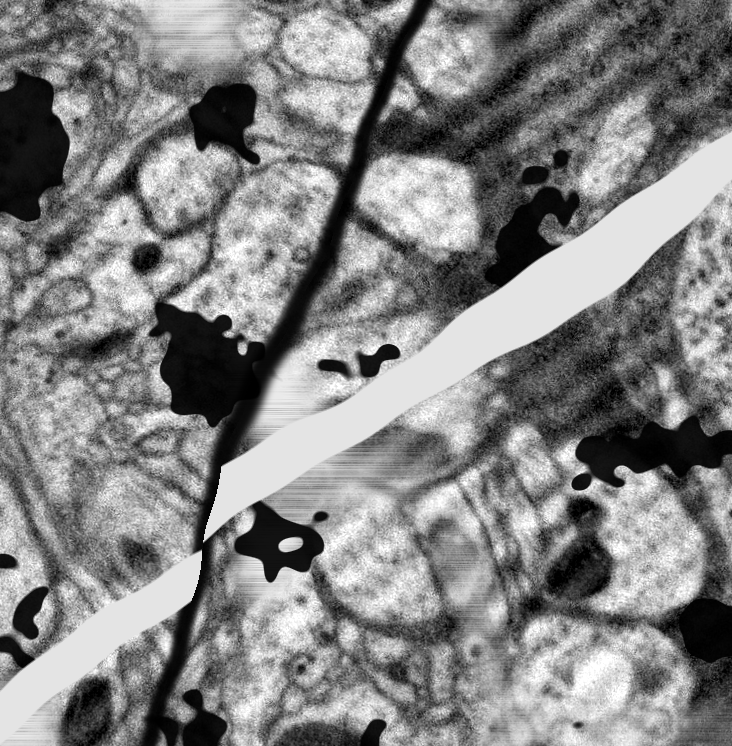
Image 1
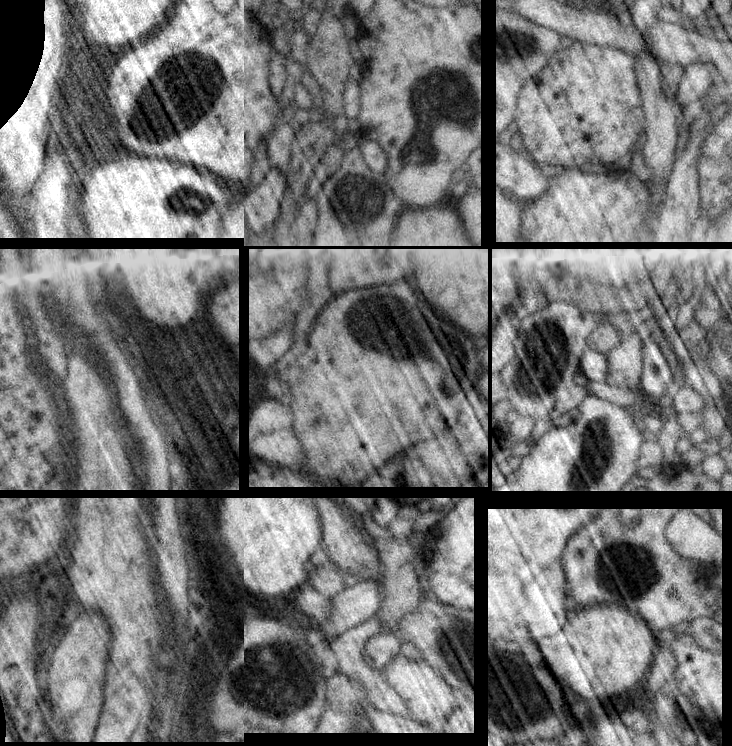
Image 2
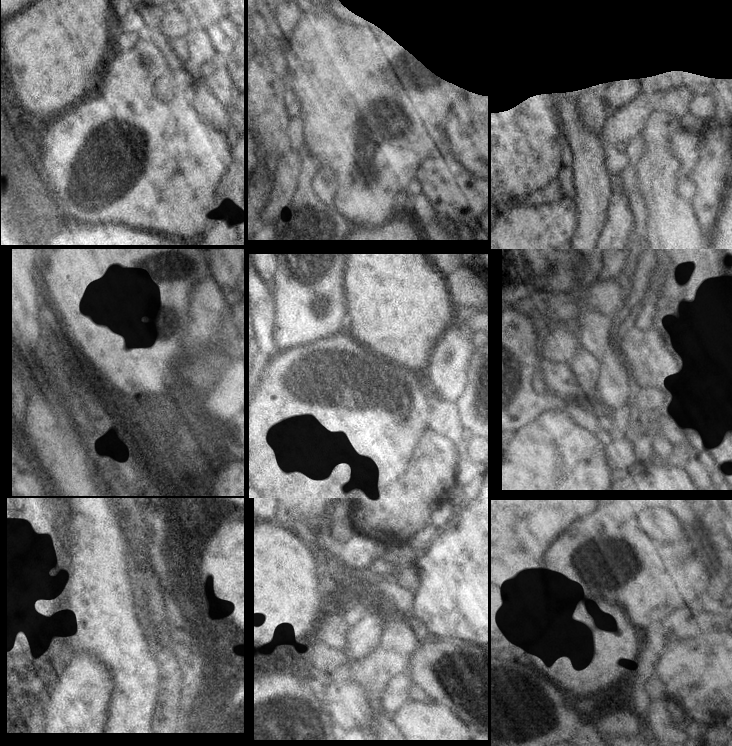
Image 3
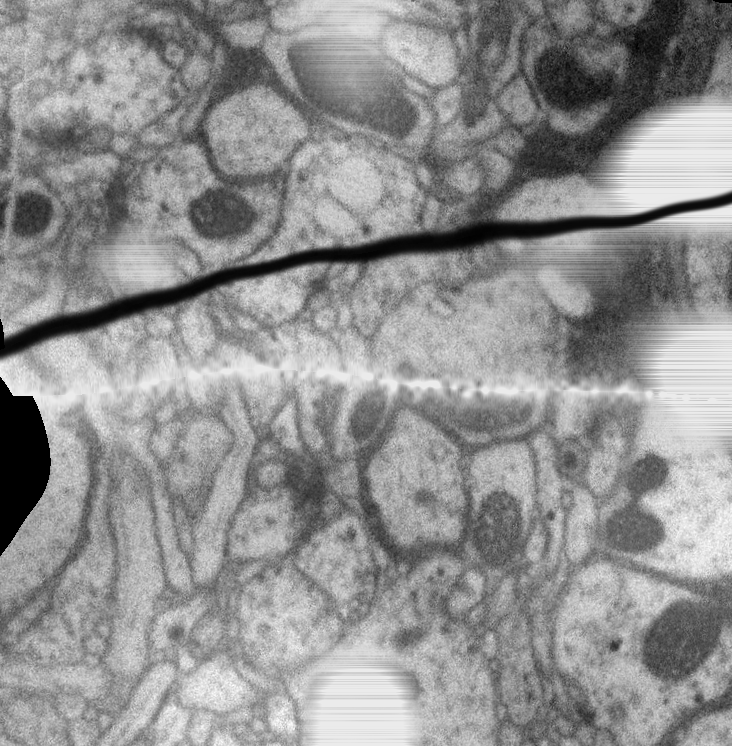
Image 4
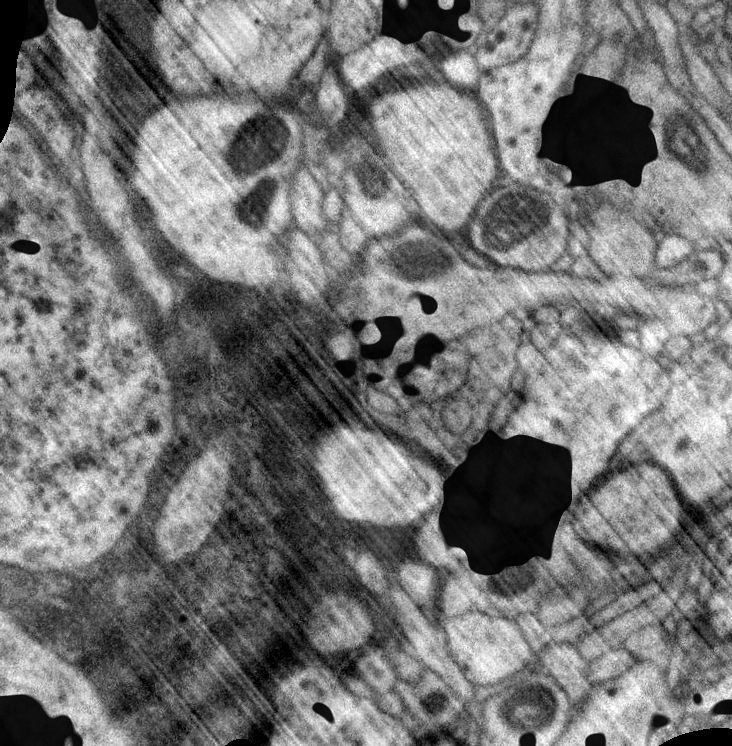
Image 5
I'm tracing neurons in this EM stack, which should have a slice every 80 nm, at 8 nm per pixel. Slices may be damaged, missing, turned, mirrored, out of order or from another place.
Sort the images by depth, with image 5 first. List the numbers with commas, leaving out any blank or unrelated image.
5, 1, 4, 3, 2

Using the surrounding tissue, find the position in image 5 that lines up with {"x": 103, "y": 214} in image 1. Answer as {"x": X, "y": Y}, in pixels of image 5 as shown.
{"x": 717, "y": 491}

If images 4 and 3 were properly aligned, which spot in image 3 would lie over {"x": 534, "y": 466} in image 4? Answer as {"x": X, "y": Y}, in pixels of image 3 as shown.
{"x": 279, "y": 324}

